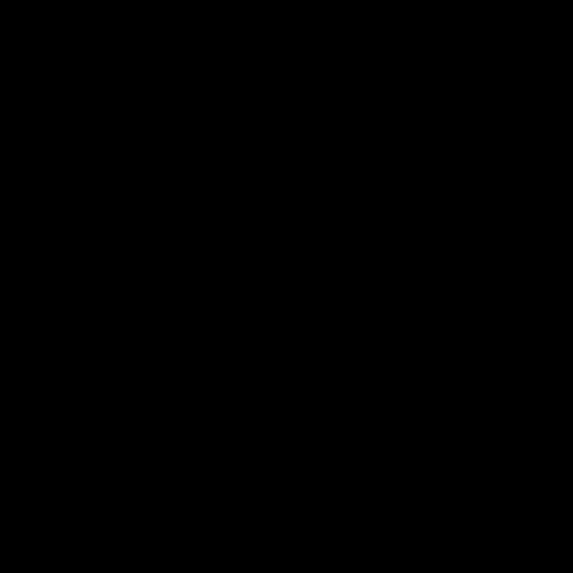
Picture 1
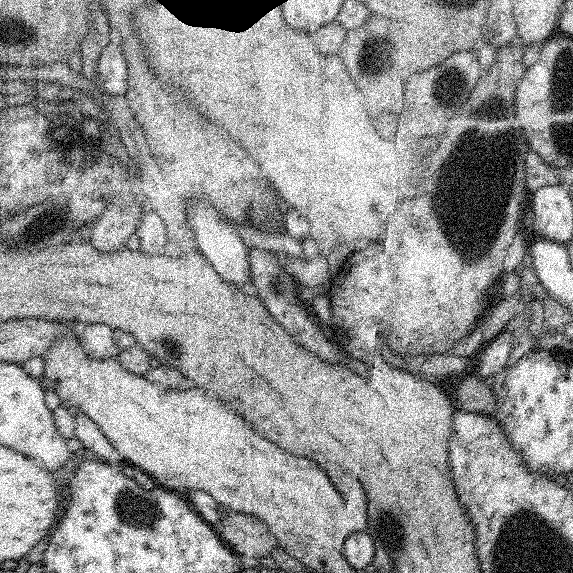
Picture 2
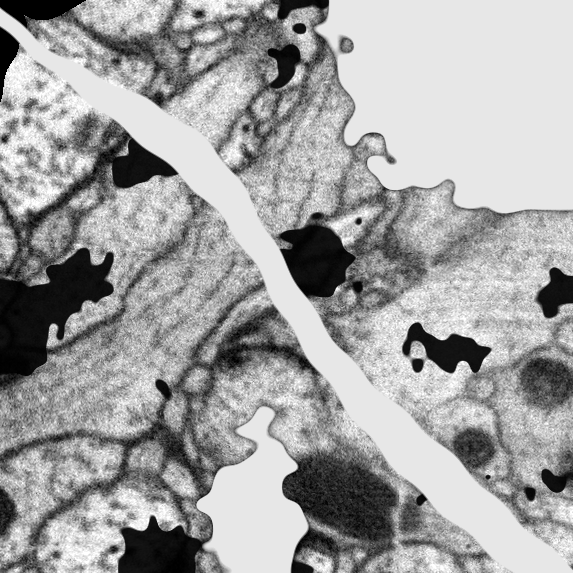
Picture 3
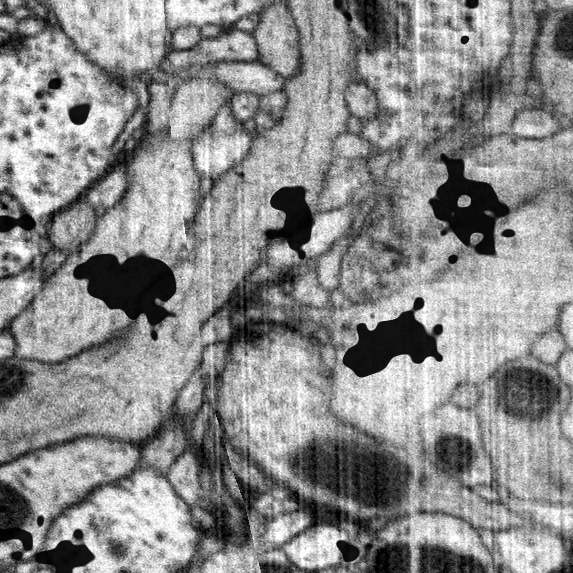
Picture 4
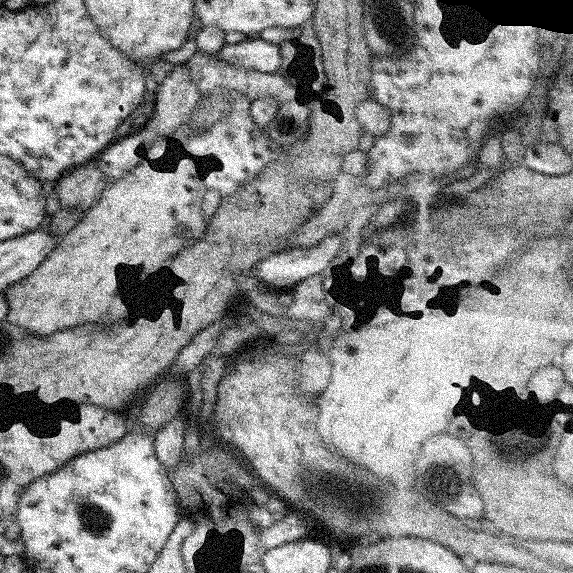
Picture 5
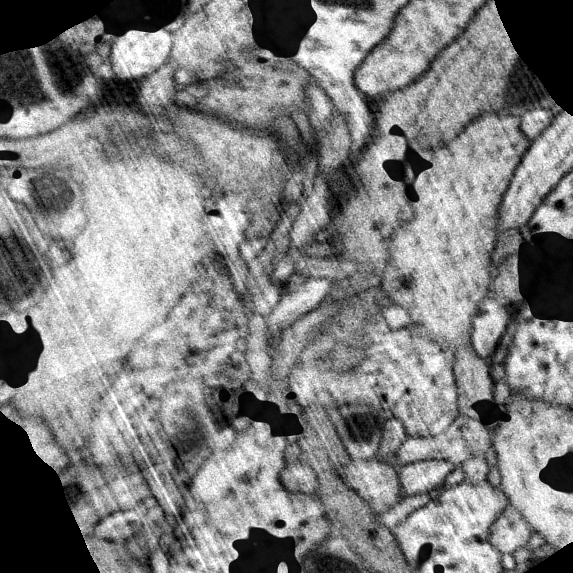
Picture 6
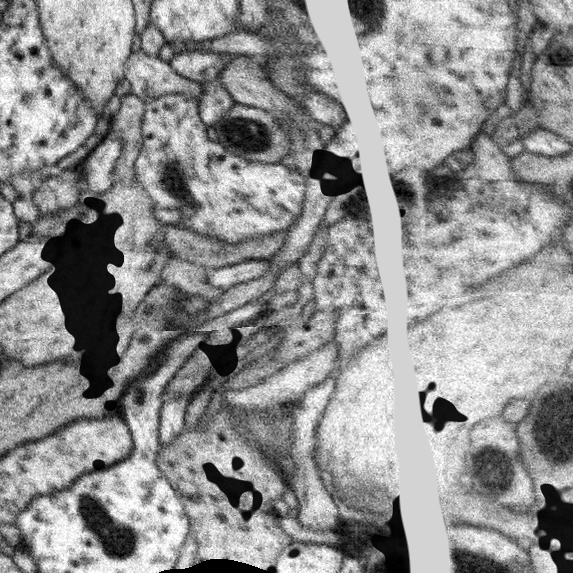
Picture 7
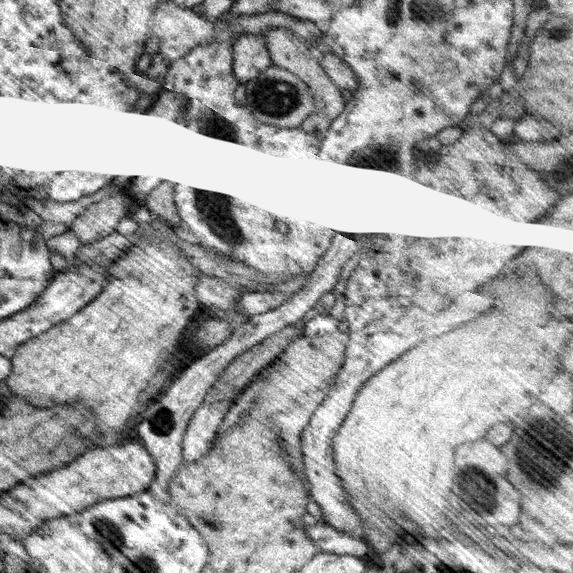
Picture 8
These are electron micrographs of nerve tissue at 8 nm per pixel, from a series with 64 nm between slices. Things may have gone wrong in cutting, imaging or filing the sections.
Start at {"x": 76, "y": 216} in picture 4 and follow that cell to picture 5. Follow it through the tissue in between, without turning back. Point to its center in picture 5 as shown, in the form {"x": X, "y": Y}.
{"x": 79, "y": 191}

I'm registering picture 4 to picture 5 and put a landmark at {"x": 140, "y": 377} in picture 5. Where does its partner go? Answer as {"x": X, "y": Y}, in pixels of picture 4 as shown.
{"x": 150, "y": 402}

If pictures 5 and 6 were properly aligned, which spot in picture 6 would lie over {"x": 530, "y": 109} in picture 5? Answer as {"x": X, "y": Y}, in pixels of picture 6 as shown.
{"x": 163, "y": 561}

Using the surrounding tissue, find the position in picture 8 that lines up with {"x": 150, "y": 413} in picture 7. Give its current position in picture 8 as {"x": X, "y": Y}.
{"x": 171, "y": 442}

